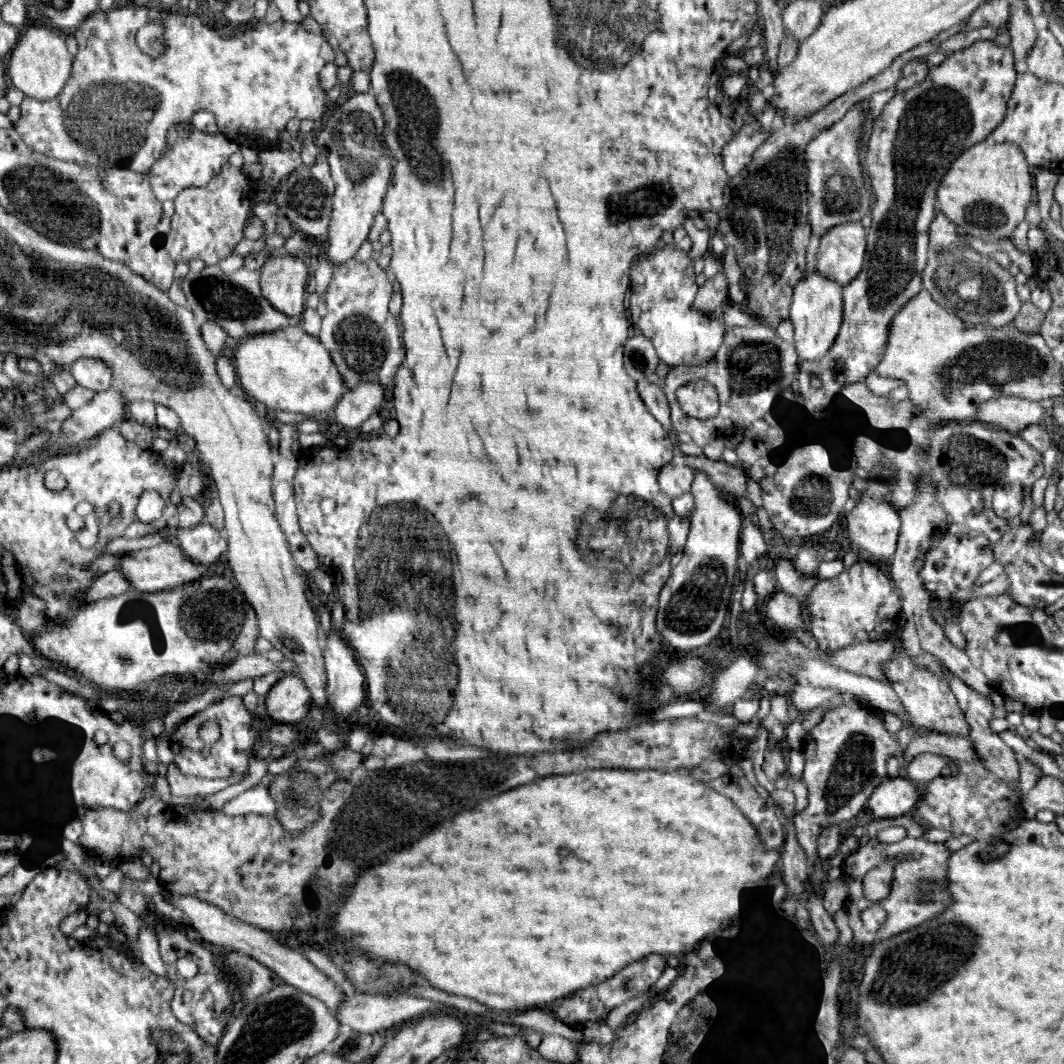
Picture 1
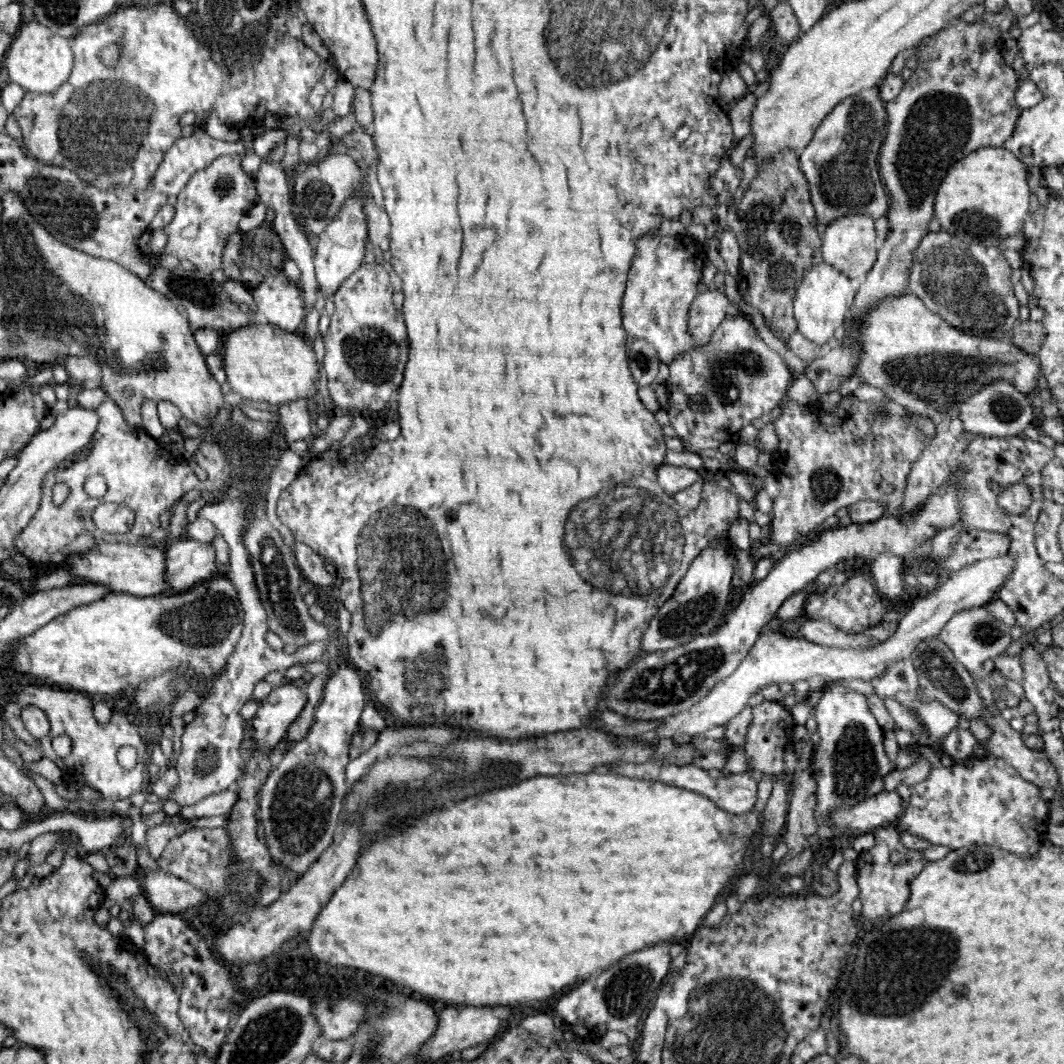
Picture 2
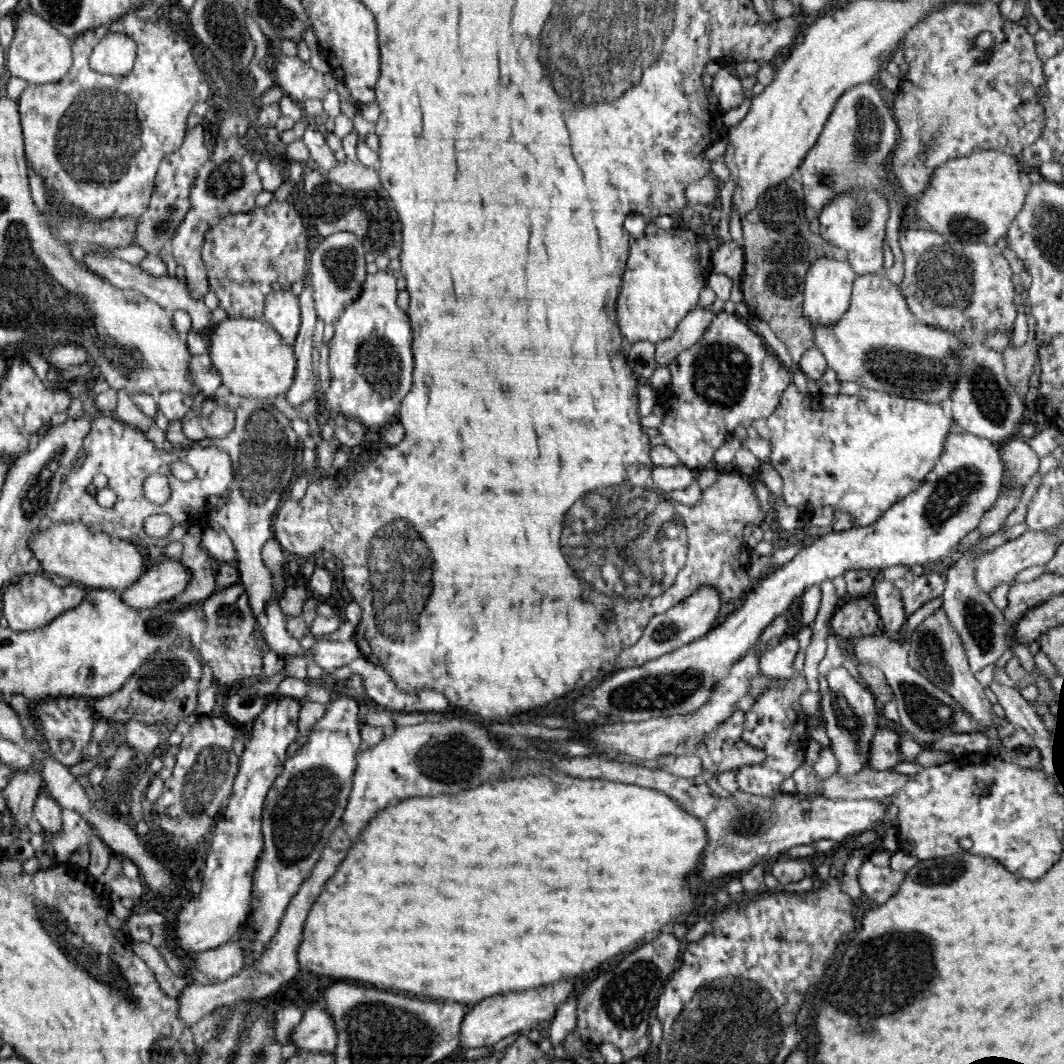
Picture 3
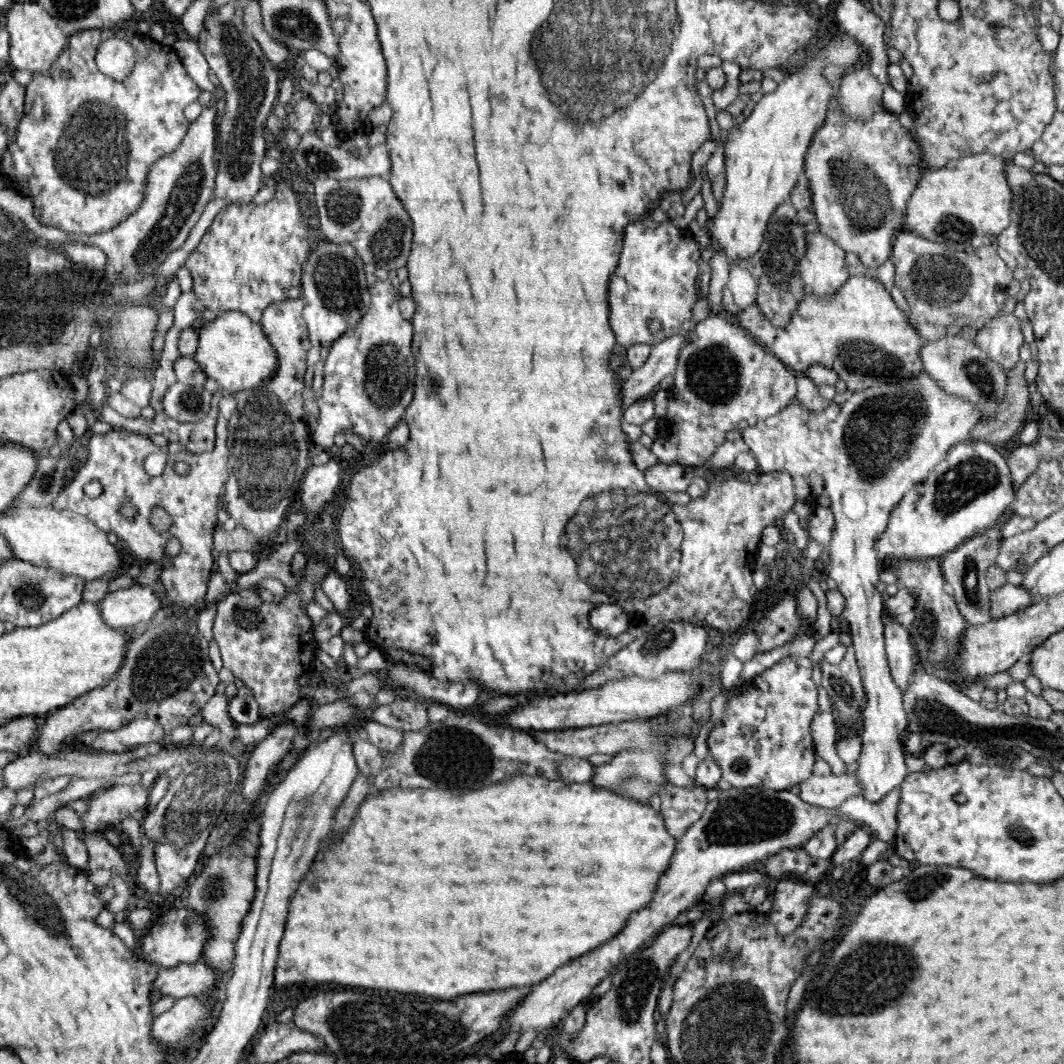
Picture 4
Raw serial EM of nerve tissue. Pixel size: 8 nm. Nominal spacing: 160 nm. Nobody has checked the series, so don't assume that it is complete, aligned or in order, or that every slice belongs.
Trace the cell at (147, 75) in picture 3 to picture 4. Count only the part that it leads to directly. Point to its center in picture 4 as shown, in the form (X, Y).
(83, 154)

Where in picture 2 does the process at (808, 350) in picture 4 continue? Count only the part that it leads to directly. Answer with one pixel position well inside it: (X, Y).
(925, 366)

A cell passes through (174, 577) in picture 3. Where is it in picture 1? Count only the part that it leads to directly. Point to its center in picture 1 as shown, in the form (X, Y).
(202, 544)

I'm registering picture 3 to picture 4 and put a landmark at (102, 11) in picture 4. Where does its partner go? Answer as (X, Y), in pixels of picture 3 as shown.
(102, 11)

